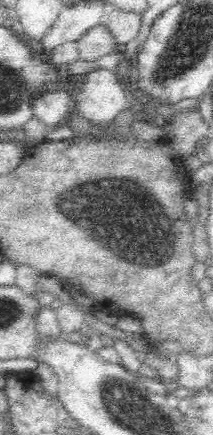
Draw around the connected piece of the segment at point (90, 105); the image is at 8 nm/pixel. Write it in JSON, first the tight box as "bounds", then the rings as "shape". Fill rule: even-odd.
{"bounds":[77,68,133,129],"shape":[[[98,68],[88,72],[86,82],[77,92],[77,113],[99,129],[106,128],[121,113],[133,109],[115,71]]]}

